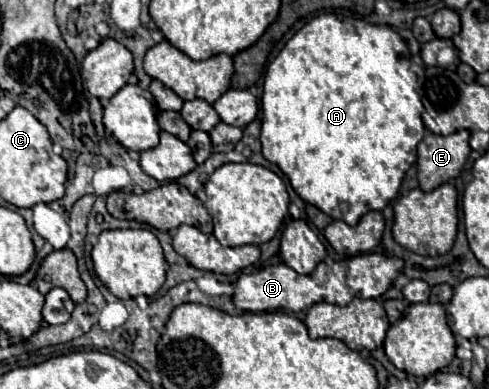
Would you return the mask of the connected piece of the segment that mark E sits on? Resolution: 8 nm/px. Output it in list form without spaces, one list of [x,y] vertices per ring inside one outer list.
[[[456,131],[448,137],[428,133],[418,145],[418,183],[422,191],[454,179],[470,155],[470,131]]]

